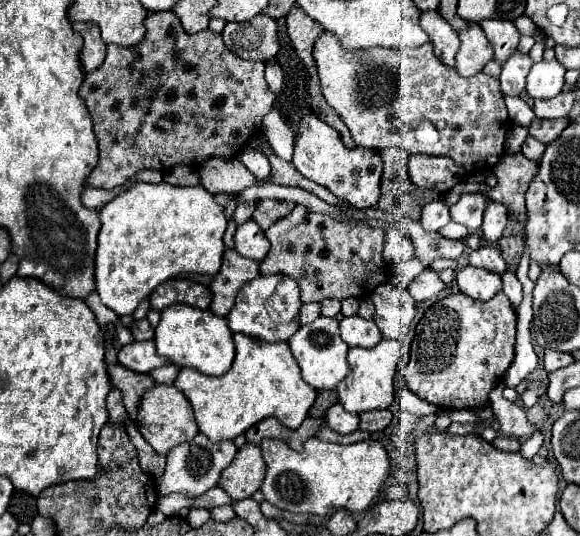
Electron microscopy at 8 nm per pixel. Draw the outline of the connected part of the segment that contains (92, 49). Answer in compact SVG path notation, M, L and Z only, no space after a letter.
M74 24L72 26L82 38L84 38L84 44L82 44L82 50L80 50L80 66L82 66L82 72L88 74L92 70L96 70L98 66L102 66L104 62L104 56L106 56L106 44L102 42L100 38L100 30L96 24Z

